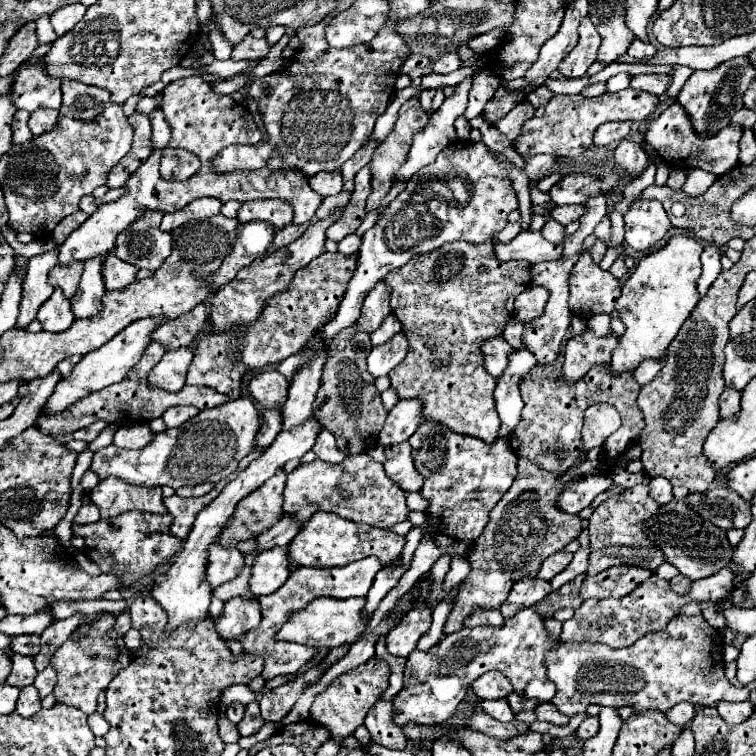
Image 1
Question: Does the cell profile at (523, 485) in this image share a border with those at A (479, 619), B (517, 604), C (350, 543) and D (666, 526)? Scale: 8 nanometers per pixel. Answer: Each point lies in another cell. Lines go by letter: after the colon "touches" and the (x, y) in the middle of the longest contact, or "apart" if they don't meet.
A: touches (478, 608)
B: touches (512, 586)
C: apart
D: apart

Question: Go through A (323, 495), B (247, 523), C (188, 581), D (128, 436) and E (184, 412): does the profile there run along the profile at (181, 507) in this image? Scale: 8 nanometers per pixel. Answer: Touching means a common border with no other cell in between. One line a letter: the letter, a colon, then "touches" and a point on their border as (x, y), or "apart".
A: apart
B: apart
C: touches (199, 513)
D: apart
E: apart

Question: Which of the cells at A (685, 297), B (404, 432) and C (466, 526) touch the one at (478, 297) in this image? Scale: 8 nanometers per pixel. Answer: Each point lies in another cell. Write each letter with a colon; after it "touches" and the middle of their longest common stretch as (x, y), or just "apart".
A: apart
B: touches (422, 403)
C: touches (461, 433)

